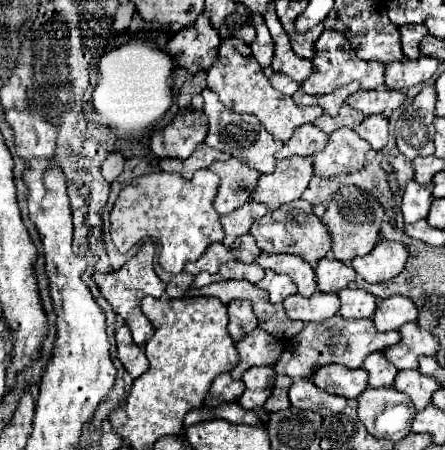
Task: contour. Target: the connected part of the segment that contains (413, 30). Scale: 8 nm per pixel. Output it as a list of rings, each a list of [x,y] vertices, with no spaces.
[[[401,26],[401,46],[403,46],[403,54],[409,58],[409,60],[417,60],[421,54],[419,54],[419,42],[421,38],[427,34],[427,28],[425,26]]]

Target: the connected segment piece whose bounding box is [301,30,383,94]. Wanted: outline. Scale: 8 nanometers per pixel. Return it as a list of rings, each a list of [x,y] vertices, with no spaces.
[[[325,30],[319,36],[319,40],[315,42],[315,58],[311,62],[313,62],[313,72],[301,86],[307,94],[329,94],[353,80],[357,80],[361,84],[361,88],[367,88],[367,90],[379,88],[383,84],[383,64],[359,60],[355,56],[353,48],[349,46],[347,38],[339,32],[333,32],[333,30]]]

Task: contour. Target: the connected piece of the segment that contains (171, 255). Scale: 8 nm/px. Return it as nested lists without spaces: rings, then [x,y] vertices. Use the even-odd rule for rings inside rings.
[[[197,170],[191,180],[171,172],[155,172],[133,178],[129,186],[125,186],[111,210],[111,238],[119,252],[127,252],[141,238],[155,238],[161,244],[161,266],[167,272],[183,272],[187,262],[195,262],[211,242],[223,240],[223,228],[219,224],[219,214],[213,208],[213,198],[219,186],[219,176],[211,170]]]

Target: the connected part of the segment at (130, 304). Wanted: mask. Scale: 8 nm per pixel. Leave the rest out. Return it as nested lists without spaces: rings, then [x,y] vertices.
[[[147,242],[139,248],[139,252],[123,266],[119,268],[117,272],[109,272],[109,274],[93,274],[93,280],[97,284],[97,288],[101,290],[103,298],[111,304],[113,312],[119,314],[127,326],[131,328],[131,334],[133,334],[133,340],[135,344],[145,344],[151,336],[153,336],[153,326],[151,322],[145,318],[145,314],[141,312],[141,298],[143,296],[161,296],[165,292],[165,282],[155,274],[153,270],[153,254],[155,254],[155,248],[153,248],[153,242]]]

